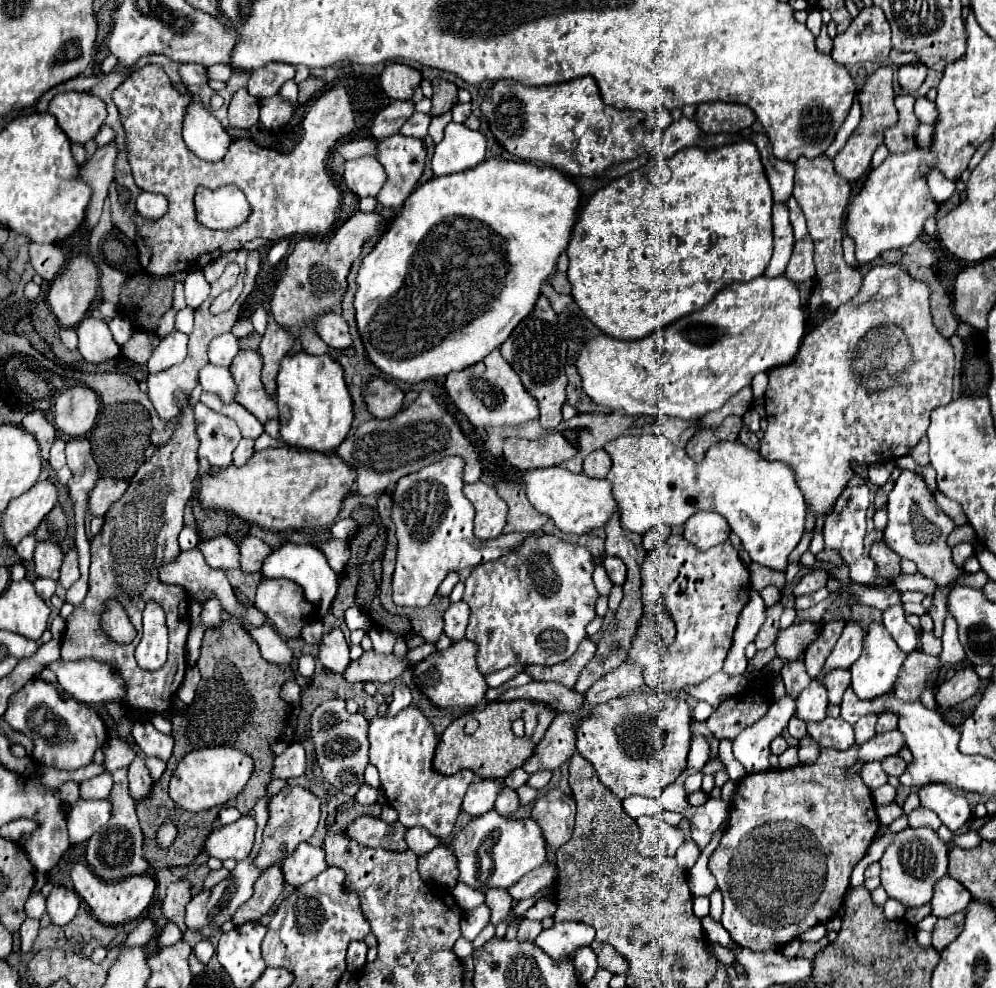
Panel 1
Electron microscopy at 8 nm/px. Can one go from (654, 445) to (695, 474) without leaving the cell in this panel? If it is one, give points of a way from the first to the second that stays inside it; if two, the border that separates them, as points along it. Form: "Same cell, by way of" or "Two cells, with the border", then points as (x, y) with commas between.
Same cell, by way of (666, 466), (687, 473)

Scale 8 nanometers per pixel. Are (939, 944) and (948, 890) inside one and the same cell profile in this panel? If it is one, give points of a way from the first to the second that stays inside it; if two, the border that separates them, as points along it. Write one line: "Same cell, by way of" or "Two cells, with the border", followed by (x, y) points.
Two cells, with the border (939, 919), (948, 918), (948, 916), (952, 916), (952, 914), (957, 914), (958, 912), (967, 909)

